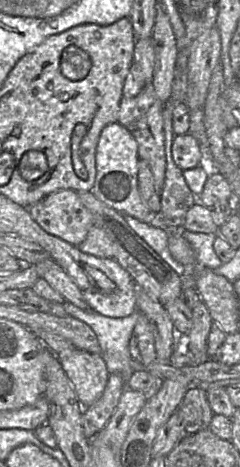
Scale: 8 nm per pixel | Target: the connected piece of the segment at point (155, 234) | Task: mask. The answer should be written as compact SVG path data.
M123 215L128 226L141 237L179 276L196 279L194 266L185 267L177 262L168 249L168 231L154 227L132 216Z

